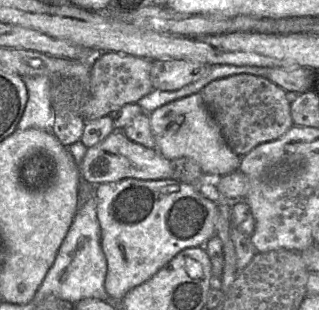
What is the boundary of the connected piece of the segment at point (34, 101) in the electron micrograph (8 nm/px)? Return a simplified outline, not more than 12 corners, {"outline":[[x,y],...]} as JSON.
{"outline":[[22,77],[28,100],[16,131],[53,126],[53,79]]}

